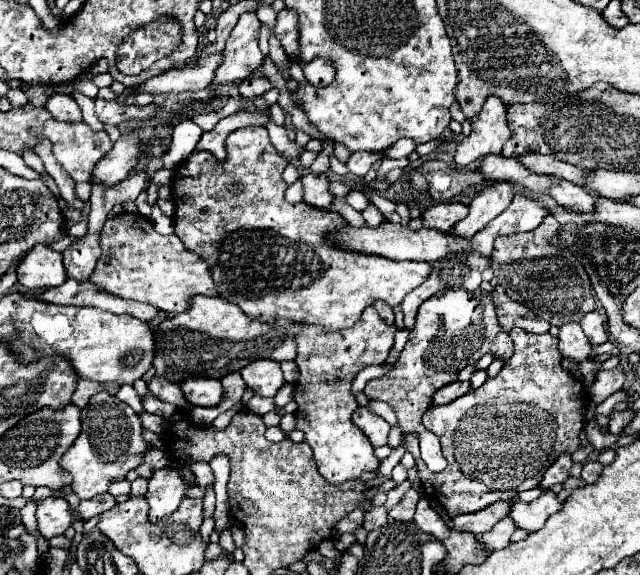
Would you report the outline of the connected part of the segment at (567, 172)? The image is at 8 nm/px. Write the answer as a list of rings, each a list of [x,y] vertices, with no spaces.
[[[524,153],[522,157],[518,157],[520,163],[524,163],[528,169],[532,171],[546,171],[546,173],[554,173],[554,175],[560,175],[572,183],[576,183],[582,173],[582,169],[578,167],[572,167],[568,163],[562,163],[558,159],[552,159],[552,157],[546,157],[546,155],[536,155],[536,153]]]

